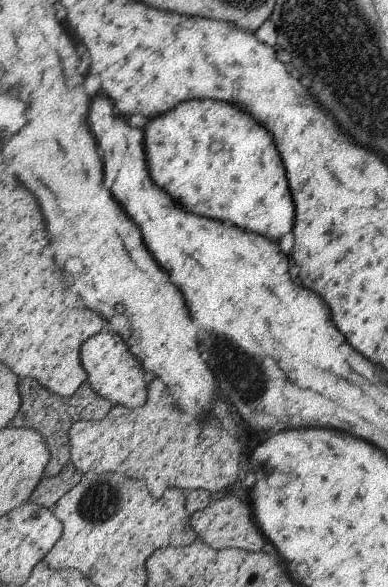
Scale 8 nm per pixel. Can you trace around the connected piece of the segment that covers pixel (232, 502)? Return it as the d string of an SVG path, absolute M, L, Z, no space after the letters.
M223 493L215 496L207 508L192 514L192 522L196 534L213 549L243 548L247 551L259 552L265 544L263 534L255 524L251 504L242 502L237 496Z

